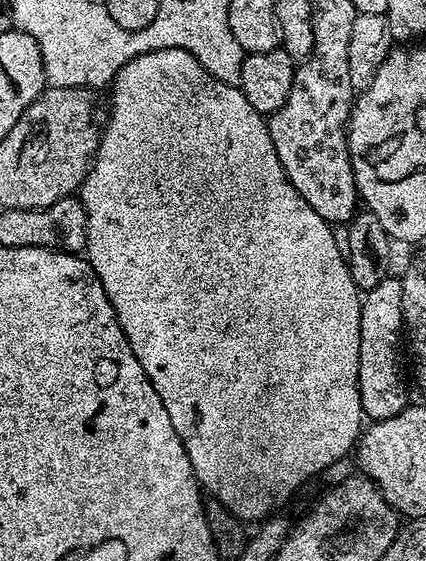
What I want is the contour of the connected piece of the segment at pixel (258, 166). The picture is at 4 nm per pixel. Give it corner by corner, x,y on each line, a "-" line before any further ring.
162,48
158,52
146,52
134,60
130,60
110,83
112,95
108,98
108,123
103,123
100,132
100,143
96,149
96,155
92,157
92,165
88,174
84,177
84,182
78,191
80,203
86,208
86,224
88,225
88,244
86,247
86,257
88,263
94,268
114,312
118,316
118,324
134,352
138,356
138,364
146,372
150,384
154,384
154,392
162,396
162,404
166,404
166,413
170,415
170,424
174,424
174,432
178,432
178,440
182,440
182,448
186,448
186,456
190,456
190,468
194,468
194,476
200,484
200,489
208,498
217,498
228,511
241,523
253,524
275,515
280,510
279,506
288,501
292,493
307,480
311,474
321,475
322,471
330,464
334,464
340,457
349,456
350,451
355,447
361,433
362,423
365,421
365,414
362,408
362,400
359,396
359,312
362,294
356,289
354,280
350,276
348,259
345,254
338,252
338,244
332,235
332,226
290,184
286,172
282,168
282,160
278,160
278,152
274,152
274,144
270,140
268,123
265,115
254,112
250,108
250,100
240,90
239,85
223,82
208,74
202,68
202,64
190,53
182,48

